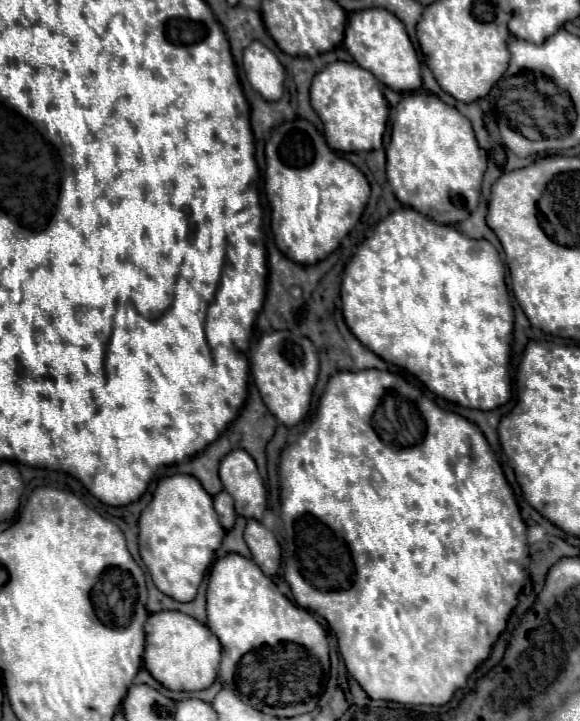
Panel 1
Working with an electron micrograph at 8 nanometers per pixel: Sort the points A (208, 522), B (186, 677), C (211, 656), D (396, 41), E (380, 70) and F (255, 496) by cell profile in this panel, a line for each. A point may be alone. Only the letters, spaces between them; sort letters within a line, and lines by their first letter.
A
B C
D E
F

